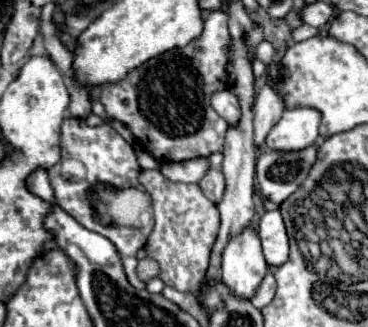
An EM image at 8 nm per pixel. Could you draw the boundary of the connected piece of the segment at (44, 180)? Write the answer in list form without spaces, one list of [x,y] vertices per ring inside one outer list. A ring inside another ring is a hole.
[[[36,171],[36,173],[32,173],[32,177],[28,179],[28,189],[32,191],[32,193],[36,193],[38,197],[42,197],[42,199],[46,199],[46,201],[50,201],[52,205],[54,205],[54,193],[52,193],[52,187],[50,187],[50,183],[48,183],[48,175],[46,175],[46,171]]]

